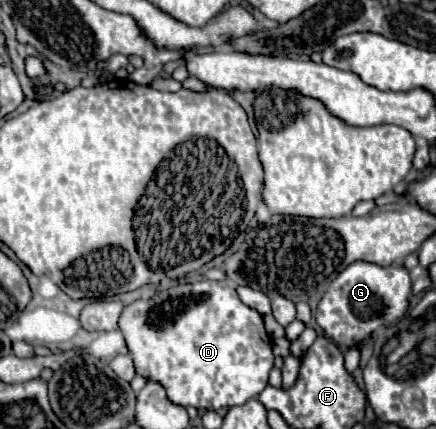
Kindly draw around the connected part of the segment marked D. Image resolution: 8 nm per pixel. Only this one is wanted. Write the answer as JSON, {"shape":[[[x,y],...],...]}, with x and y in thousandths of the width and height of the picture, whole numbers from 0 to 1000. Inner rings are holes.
{"shape":[[[459,653],[399,667],[335,699],[307,699],[284,713],[271,765],[289,793],[294,825],[307,839],[312,872],[344,890],[372,895],[385,932],[408,946],[445,946],[459,956],[528,951],[587,928],[606,900],[615,900],[615,872],[628,853],[624,788],[610,788],[601,732],[555,709],[541,671],[523,657]]]}

